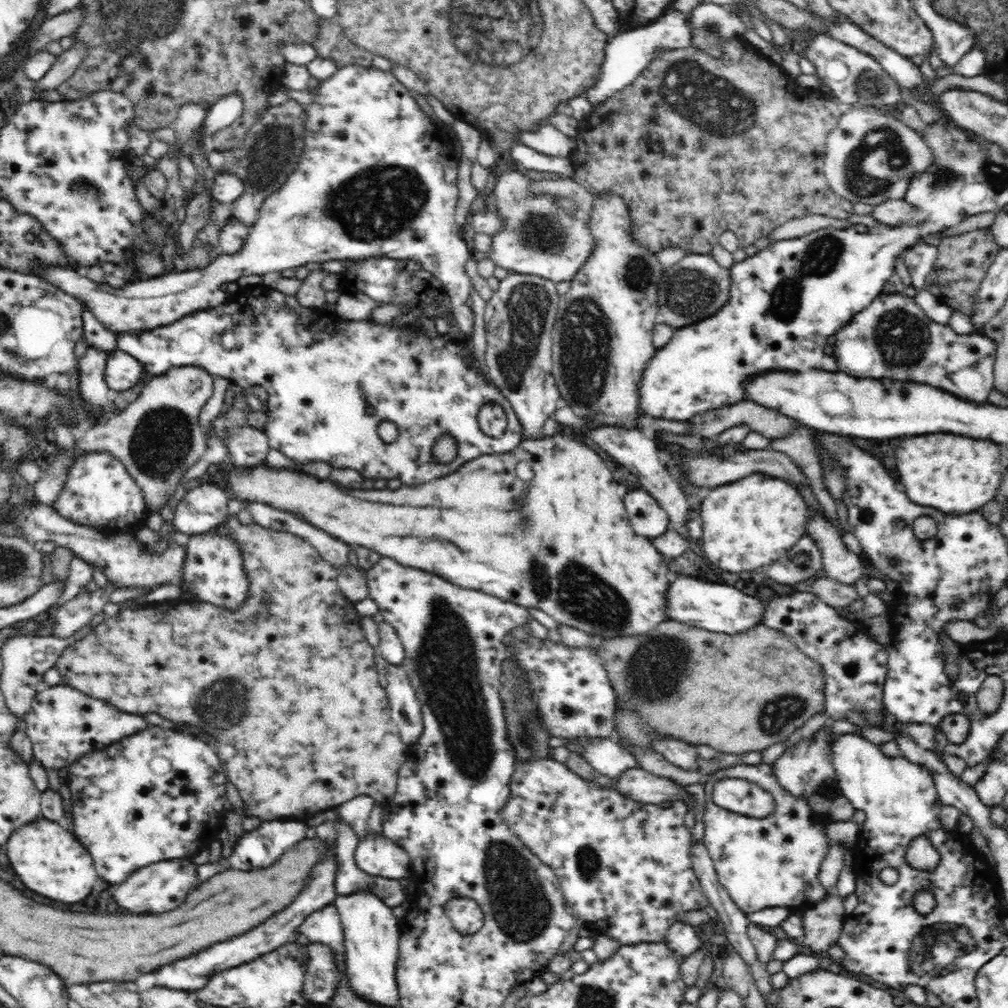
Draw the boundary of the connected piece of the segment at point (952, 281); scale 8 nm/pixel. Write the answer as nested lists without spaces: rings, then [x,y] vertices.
[[[991,227],[964,232],[960,235],[936,238],[933,240],[938,247],[935,262],[937,282],[941,289],[940,299],[952,310],[972,316],[973,304],[976,303],[976,292],[980,290],[982,279],[986,278],[990,264],[1002,248],[998,246]]]

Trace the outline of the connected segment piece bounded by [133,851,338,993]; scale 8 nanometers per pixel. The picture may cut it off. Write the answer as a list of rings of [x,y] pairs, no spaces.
[[[330,852],[328,856],[324,856],[324,860],[320,860],[316,864],[309,882],[300,890],[299,895],[290,903],[290,906],[284,908],[272,918],[268,918],[262,926],[256,926],[254,930],[242,934],[242,936],[236,936],[228,942],[220,942],[220,944],[214,944],[212,948],[206,948],[190,958],[184,958],[184,960],[176,960],[172,964],[166,964],[166,966],[160,966],[158,970],[154,972],[148,972],[146,976],[140,976],[134,980],[134,985],[138,987],[138,992],[144,992],[152,987],[168,987],[174,990],[181,991],[197,991],[200,988],[204,988],[204,985],[215,974],[228,970],[235,966],[250,962],[251,960],[258,959],[259,956],[267,955],[269,952],[276,950],[279,946],[295,940],[297,928],[302,924],[302,921],[306,916],[310,916],[312,913],[316,913],[325,906],[332,905],[334,899],[338,894],[335,891],[336,872],[338,872],[337,858],[335,853]]]

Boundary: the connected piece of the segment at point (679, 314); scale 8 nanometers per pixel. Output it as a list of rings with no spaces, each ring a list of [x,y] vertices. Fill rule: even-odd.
[[[688,253],[671,268],[665,268],[664,275],[666,278],[660,279],[658,292],[659,313],[655,319],[658,324],[668,324],[675,330],[698,324],[698,322],[710,318],[730,300],[730,270],[719,266],[710,253]]]

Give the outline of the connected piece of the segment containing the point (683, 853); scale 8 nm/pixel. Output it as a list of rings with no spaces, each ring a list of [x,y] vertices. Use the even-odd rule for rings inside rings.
[[[551,757],[537,759],[531,762],[516,764],[515,772],[512,776],[510,801],[501,811],[502,821],[506,821],[508,829],[532,851],[538,858],[556,872],[560,888],[569,907],[570,913],[579,920],[592,928],[592,934],[606,935],[617,940],[622,945],[638,944],[641,942],[655,943],[664,941],[666,933],[670,930],[672,923],[678,916],[690,912],[690,910],[702,910],[708,906],[704,891],[700,882],[697,880],[695,871],[692,868],[692,835],[690,829],[684,825],[688,807],[684,803],[676,801],[670,808],[660,808],[656,804],[643,804],[636,800],[631,800],[622,795],[616,788],[605,788],[595,782],[583,780],[577,776],[567,765],[556,762]]]

